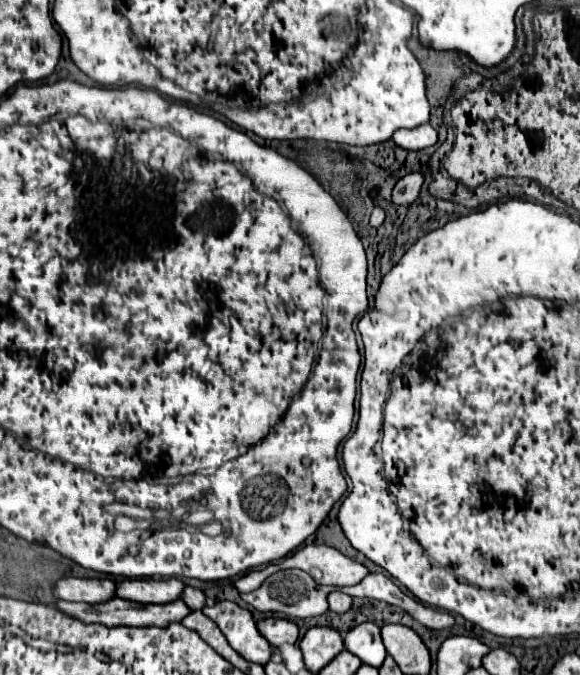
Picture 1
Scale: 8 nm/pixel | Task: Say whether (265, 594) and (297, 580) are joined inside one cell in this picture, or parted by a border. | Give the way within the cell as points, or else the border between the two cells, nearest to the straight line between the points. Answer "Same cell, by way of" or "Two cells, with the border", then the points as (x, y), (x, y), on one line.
Same cell, by way of (268, 587)

